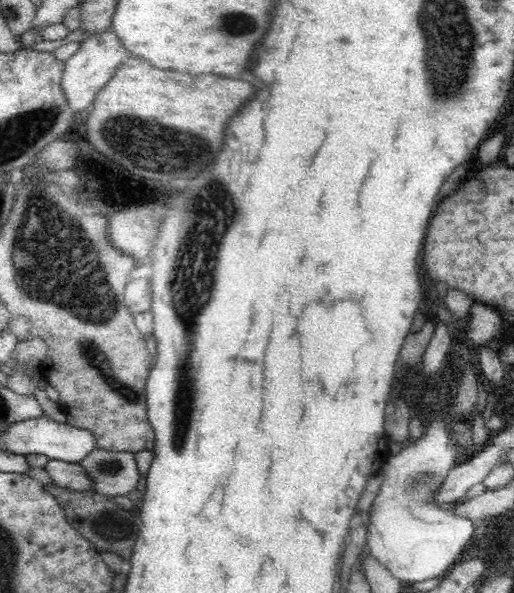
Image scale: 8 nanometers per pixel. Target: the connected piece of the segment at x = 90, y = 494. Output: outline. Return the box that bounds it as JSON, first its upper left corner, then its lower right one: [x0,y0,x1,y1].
[42,483,142,561]

